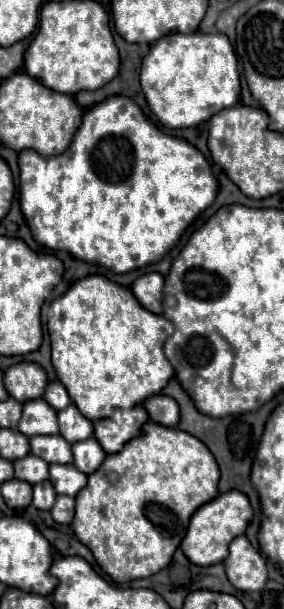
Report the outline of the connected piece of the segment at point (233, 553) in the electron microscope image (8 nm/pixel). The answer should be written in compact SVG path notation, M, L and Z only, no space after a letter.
M238 536L236 540L232 540L230 554L224 560L224 568L232 586L242 592L258 592L266 586L266 562L246 536Z

